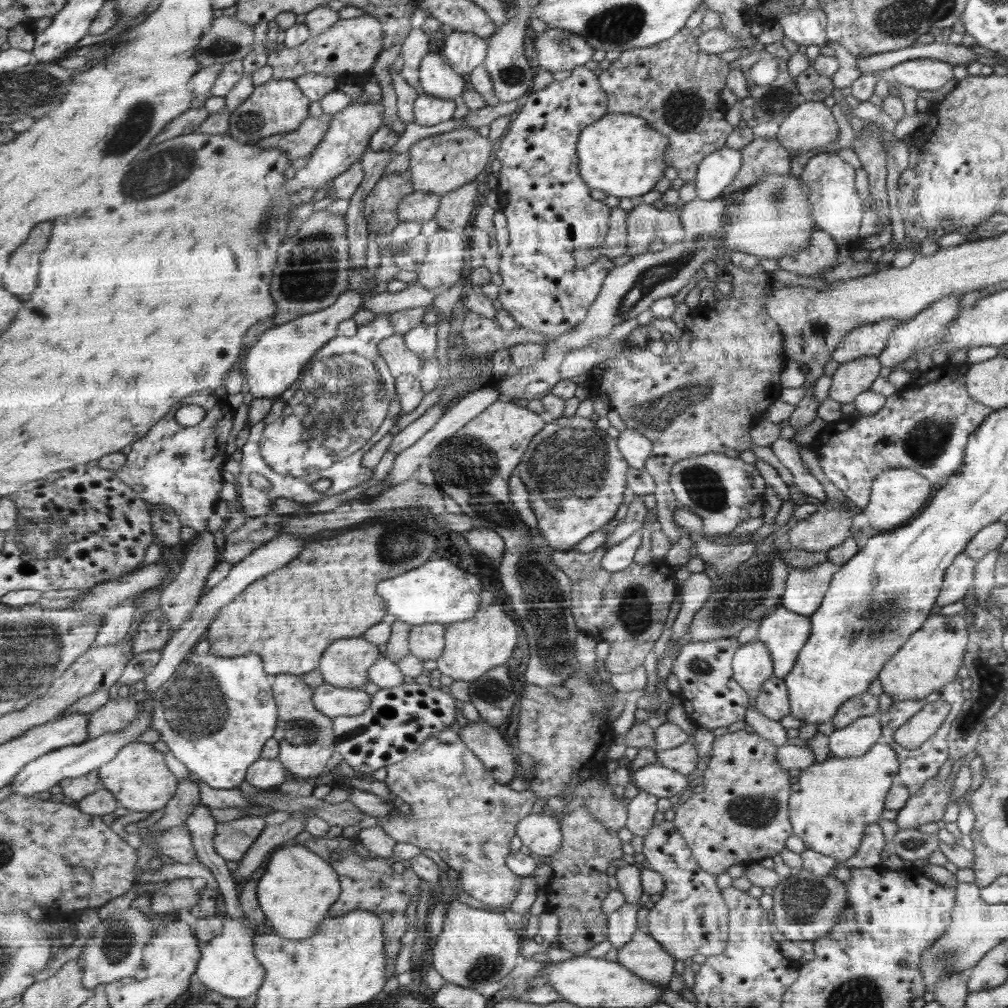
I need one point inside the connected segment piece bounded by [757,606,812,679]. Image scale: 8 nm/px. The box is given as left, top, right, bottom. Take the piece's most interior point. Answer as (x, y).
(784, 632)

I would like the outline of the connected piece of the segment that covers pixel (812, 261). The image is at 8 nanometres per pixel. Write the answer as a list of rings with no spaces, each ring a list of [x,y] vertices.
[[[815,228],[806,250],[793,252],[790,256],[783,256],[778,260],[780,269],[797,272],[806,276],[818,277],[821,272],[836,266],[840,261],[837,241],[824,229]]]

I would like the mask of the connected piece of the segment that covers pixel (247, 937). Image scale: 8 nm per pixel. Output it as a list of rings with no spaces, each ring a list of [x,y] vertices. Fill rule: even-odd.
[[[227,919],[222,933],[203,944],[201,963],[198,964],[196,981],[231,999],[246,998],[254,994],[256,990],[260,990],[262,980],[265,980],[265,967],[257,959],[253,944],[254,923],[245,921],[246,923]]]

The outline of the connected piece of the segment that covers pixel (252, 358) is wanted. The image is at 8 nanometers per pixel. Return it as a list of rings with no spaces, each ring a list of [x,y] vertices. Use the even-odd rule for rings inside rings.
[[[351,290],[341,295],[332,307],[313,312],[312,315],[301,316],[277,327],[273,326],[262,334],[244,356],[245,384],[248,384],[248,393],[252,398],[274,400],[290,386],[298,385],[302,373],[306,368],[310,368],[310,364],[314,364],[313,356],[336,336],[338,322],[352,318],[362,307],[362,302],[360,293]]]

